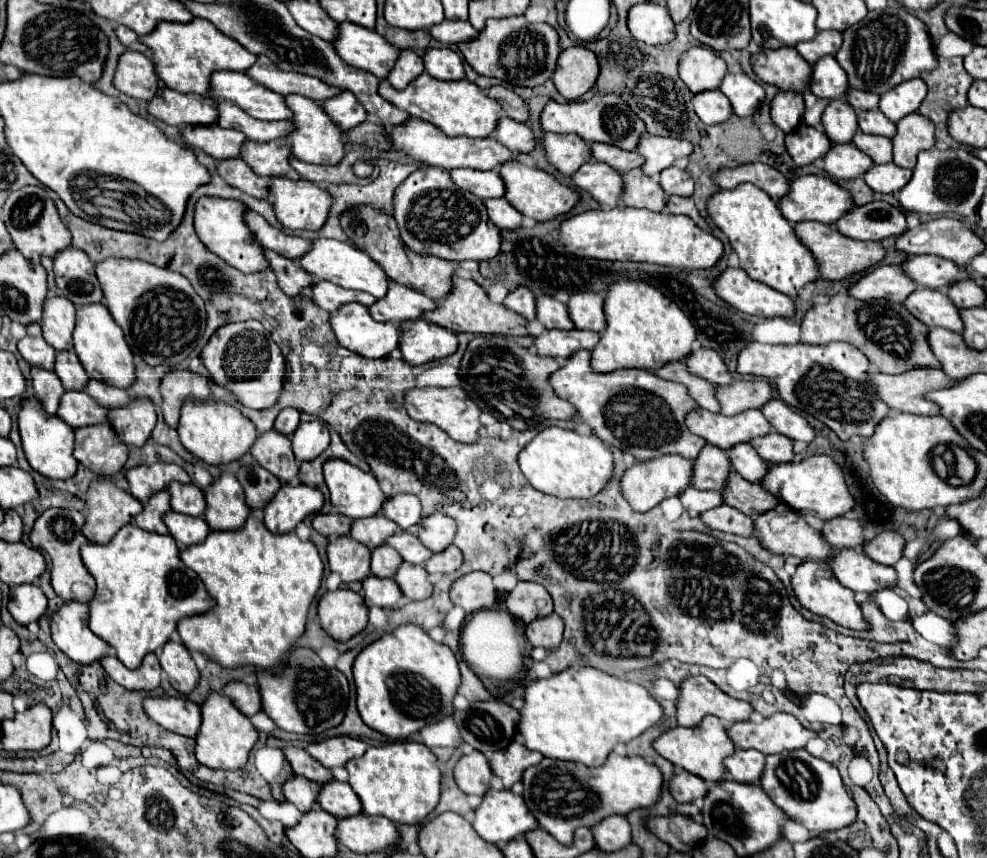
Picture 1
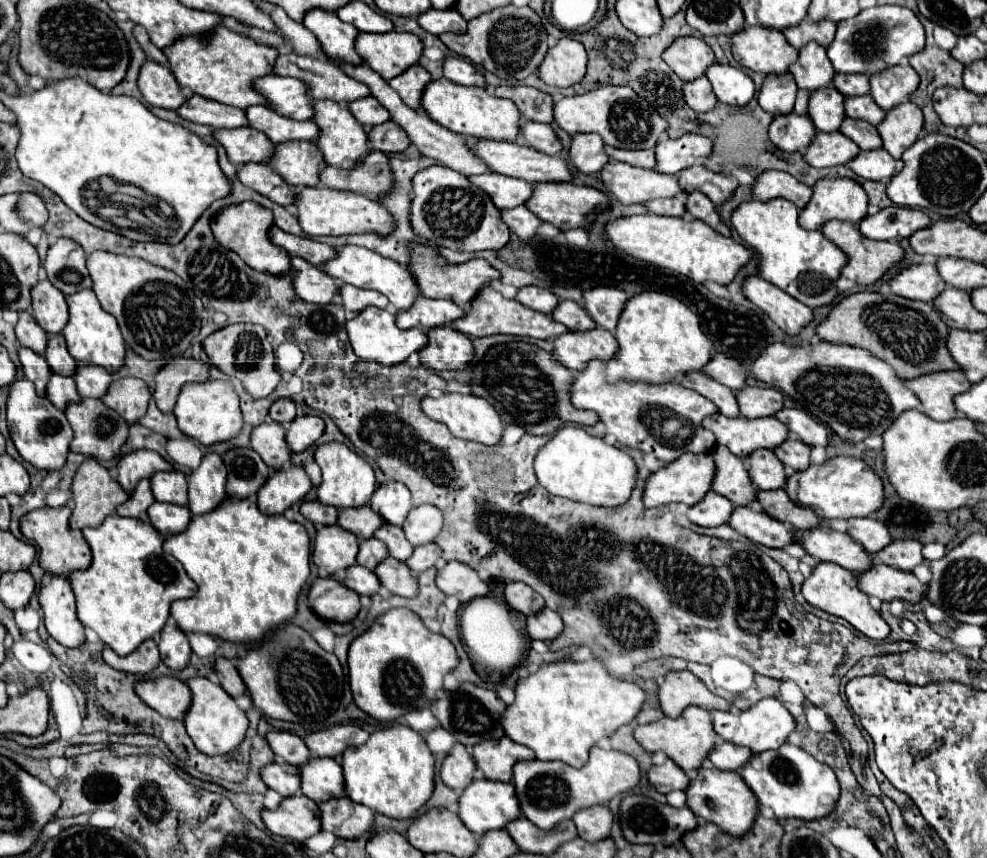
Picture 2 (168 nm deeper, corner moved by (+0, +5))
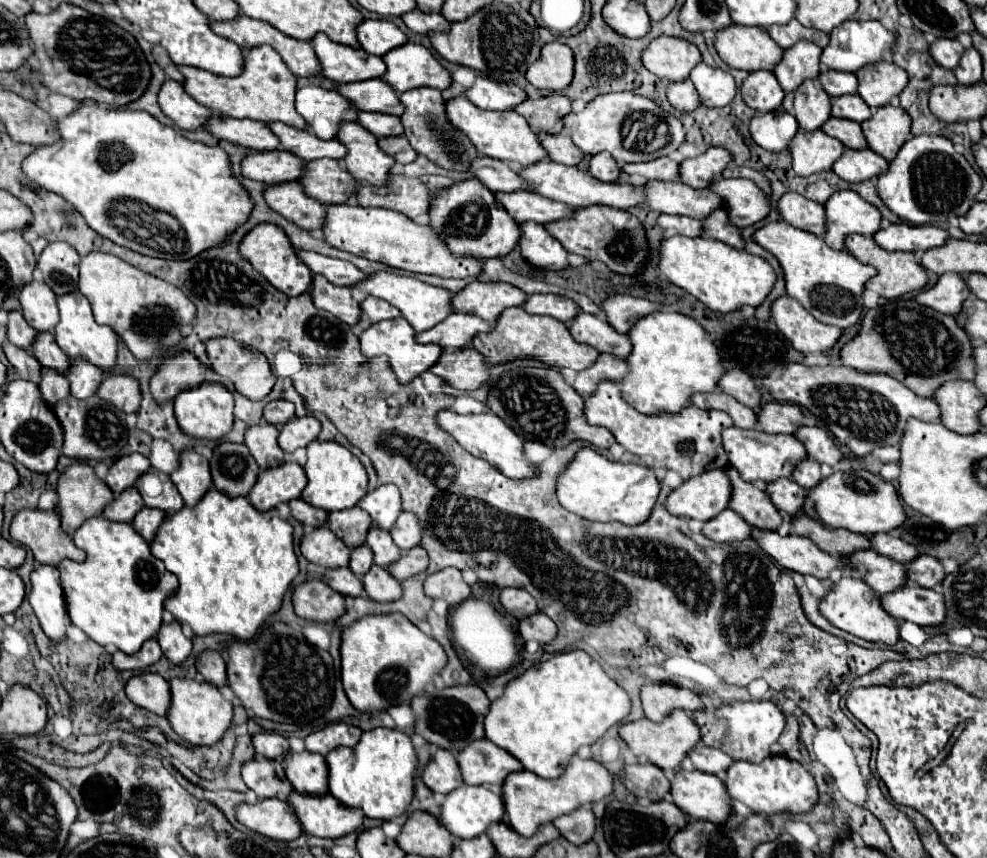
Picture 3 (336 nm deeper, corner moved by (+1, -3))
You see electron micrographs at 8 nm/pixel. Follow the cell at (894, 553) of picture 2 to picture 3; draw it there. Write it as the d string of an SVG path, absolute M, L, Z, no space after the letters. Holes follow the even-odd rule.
M918 556L918 560L910 562L908 568L908 582L922 586L922 588L934 588L938 584L942 584L942 580L946 578L944 566L940 564L938 558L934 556Z

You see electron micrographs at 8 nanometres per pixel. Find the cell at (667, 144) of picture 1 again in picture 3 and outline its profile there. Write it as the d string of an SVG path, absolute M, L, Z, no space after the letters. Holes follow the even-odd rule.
M708 148L704 154L680 164L680 180L692 188L710 188L714 178L722 174L730 162L732 154L724 148Z

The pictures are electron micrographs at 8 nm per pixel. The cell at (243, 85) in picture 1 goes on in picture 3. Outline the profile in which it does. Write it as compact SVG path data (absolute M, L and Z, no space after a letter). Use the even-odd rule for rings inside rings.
M306 84L296 92L296 112L306 118L312 132L322 140L332 140L342 122L358 122L358 108L336 90Z

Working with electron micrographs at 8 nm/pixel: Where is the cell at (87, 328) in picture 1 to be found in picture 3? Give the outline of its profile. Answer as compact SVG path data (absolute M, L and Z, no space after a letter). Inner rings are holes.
M78 290L64 294L58 298L58 310L60 310L60 322L54 328L54 336L56 344L68 354L68 358L84 358L102 370L110 370L116 364L118 336L112 332L112 328L96 324L86 296L82 296Z

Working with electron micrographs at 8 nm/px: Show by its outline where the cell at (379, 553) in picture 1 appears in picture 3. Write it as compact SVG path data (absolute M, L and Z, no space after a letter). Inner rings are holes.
M362 544L362 546L358 546L358 548L354 548L354 550L350 552L348 568L350 568L358 578L362 578L362 576L370 570L370 566L372 566L372 552L370 552L370 548L368 548L366 544Z

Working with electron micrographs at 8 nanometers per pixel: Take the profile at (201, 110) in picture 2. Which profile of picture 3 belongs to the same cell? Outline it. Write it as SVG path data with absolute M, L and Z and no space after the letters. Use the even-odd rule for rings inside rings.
M212 116L206 124L206 130L214 136L228 140L232 144L240 144L248 150L256 152L270 152L278 148L278 138L270 130L268 124L256 120L234 120L226 116Z

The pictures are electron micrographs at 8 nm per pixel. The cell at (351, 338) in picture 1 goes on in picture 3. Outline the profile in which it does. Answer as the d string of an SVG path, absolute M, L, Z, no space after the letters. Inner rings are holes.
M404 318L384 320L384 322L378 322L378 324L370 326L368 330L362 332L360 344L362 344L362 354L368 356L368 358L382 356L382 354L388 356L388 362L390 362L394 374L398 376L398 380L402 384L408 384L416 376L420 376L422 372L426 372L428 368L432 368L438 362L438 358L442 356L442 348L438 344L420 344L416 340L414 328Z

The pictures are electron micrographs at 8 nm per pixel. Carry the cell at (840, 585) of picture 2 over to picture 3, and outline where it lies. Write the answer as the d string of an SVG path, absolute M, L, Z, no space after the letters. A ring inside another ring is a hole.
M842 576L838 584L832 586L832 590L822 598L820 612L840 630L850 632L858 638L864 638L868 642L884 642L884 644L896 644L900 640L898 634L898 622L882 608L880 594L876 594L862 578L854 576Z

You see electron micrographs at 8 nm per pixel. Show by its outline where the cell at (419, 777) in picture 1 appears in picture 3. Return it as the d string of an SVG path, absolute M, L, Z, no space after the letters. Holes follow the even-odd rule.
M374 728L362 734L354 748L338 746L328 752L328 792L346 806L362 808L364 816L390 820L400 816L414 798L416 752L410 738L392 728Z

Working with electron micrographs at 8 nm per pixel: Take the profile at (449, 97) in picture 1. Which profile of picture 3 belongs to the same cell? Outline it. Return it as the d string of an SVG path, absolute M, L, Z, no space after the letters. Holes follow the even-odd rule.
M460 96L460 98L446 102L446 114L450 114L452 124L456 128L462 128L462 132L466 132L466 136L470 136L470 140L476 144L476 148L480 152L484 152L484 156L488 156L488 158L518 162L518 164L522 164L522 168L526 168L548 156L546 150L542 148L538 136L530 130L528 122L518 112L488 112L488 110L474 106L468 98Z

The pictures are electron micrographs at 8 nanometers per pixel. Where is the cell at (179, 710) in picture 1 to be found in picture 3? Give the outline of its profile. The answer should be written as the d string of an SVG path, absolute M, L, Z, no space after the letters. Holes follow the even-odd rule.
M152 672L132 676L126 684L126 696L134 704L138 704L154 714L160 714L160 716L166 714L166 708L170 704L168 690L170 690L168 682L160 674L152 674Z

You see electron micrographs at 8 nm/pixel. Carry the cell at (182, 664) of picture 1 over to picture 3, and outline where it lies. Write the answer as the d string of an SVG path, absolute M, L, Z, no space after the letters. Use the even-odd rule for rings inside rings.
M172 620L170 624L162 624L156 640L162 646L164 656L174 664L184 662L192 652L192 640L184 636L178 620Z

